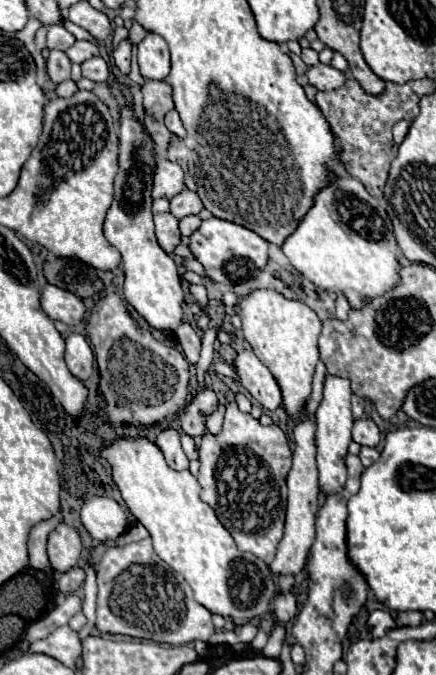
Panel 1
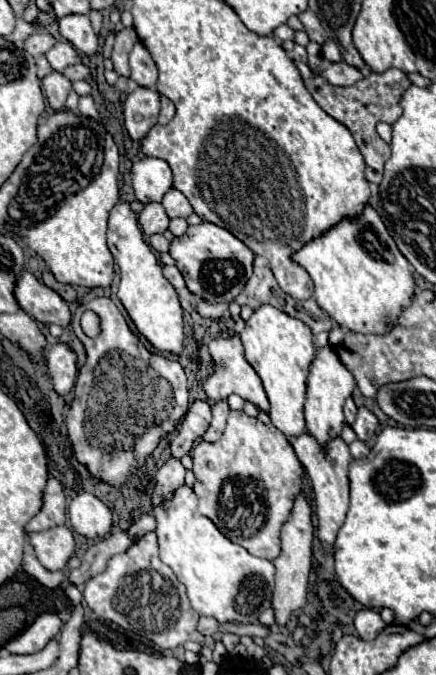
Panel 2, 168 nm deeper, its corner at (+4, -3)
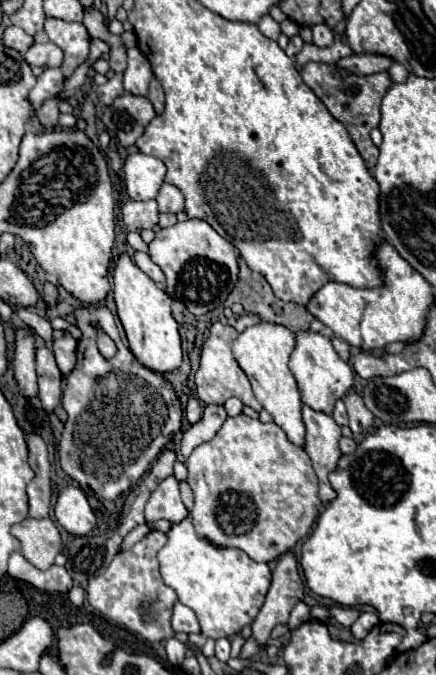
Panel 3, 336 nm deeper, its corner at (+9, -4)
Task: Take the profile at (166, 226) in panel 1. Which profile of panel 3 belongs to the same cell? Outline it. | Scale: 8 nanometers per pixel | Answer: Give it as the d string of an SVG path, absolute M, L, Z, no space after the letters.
M155 200L147 202L127 202L123 206L123 222L127 230L143 230L143 228L153 228L159 222L159 210Z

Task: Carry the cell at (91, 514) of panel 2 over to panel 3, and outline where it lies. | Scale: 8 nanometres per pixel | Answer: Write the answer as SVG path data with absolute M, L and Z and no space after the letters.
M67 486L55 504L57 522L71 534L85 536L95 528L95 514L87 502L87 496L81 488Z

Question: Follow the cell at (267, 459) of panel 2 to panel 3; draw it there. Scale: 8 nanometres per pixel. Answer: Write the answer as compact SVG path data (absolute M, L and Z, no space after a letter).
M239 414L235 418L227 418L225 424L221 426L221 430L215 434L213 440L197 446L193 450L193 454L185 460L185 466L189 468L189 476L187 476L187 484L191 486L193 494L195 494L195 506L191 510L191 516L193 516L193 524L197 528L197 534L199 536L205 536L207 540L213 540L213 544L221 544L221 546L235 546L235 548L241 548L249 558L257 560L257 562L265 562L265 564L271 564L275 562L279 556L283 556L287 550L291 550L303 536L307 536L315 516L319 514L319 508L321 508L321 500L317 496L317 476L309 464L309 456L305 456L305 450L301 446L295 446L287 440L285 432L277 426L277 424L263 424L259 420L251 420L249 416L245 414Z

